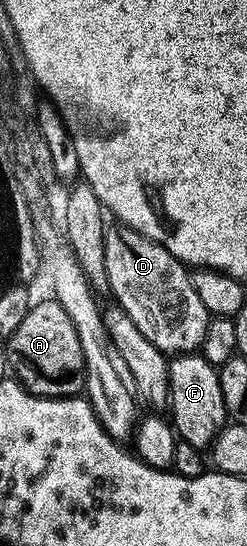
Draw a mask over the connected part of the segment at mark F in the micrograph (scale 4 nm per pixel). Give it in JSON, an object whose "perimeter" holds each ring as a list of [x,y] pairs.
{"perimeter":[[[197,352],[177,354],[168,364],[168,392],[170,419],[177,436],[191,445],[209,446],[228,421],[217,368]]]}

